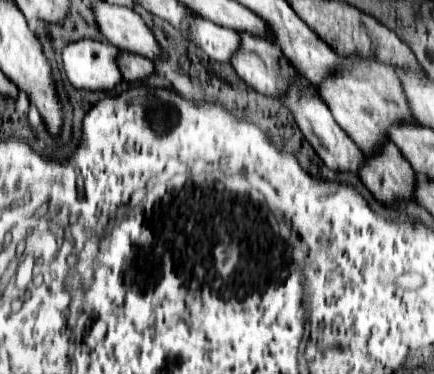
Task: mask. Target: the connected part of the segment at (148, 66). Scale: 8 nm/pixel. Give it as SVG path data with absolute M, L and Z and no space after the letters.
M122 50L118 54L118 68L122 72L122 78L126 78L128 82L134 82L134 80L144 80L146 76L152 74L154 70L154 64L152 60L140 56L140 54L134 54L134 52L128 52L128 50Z

